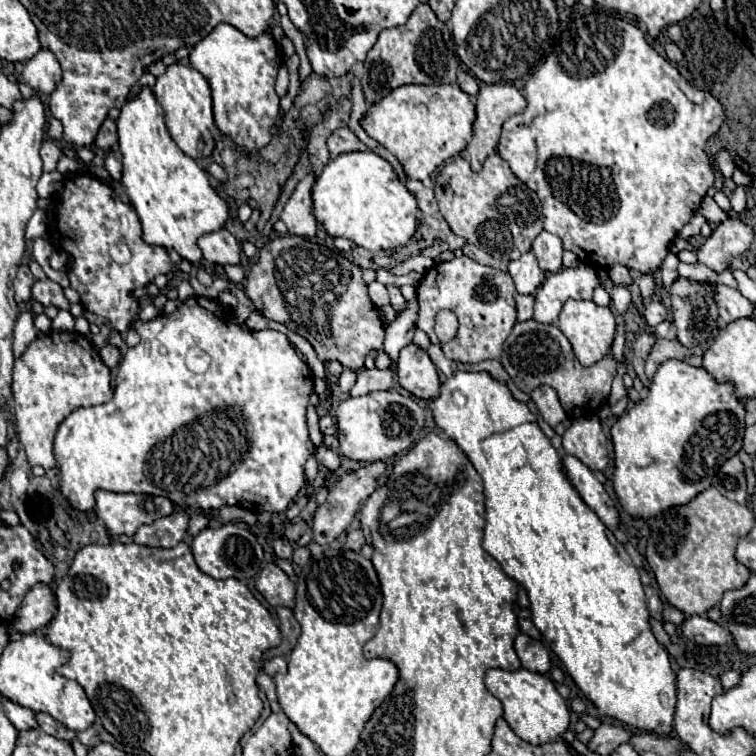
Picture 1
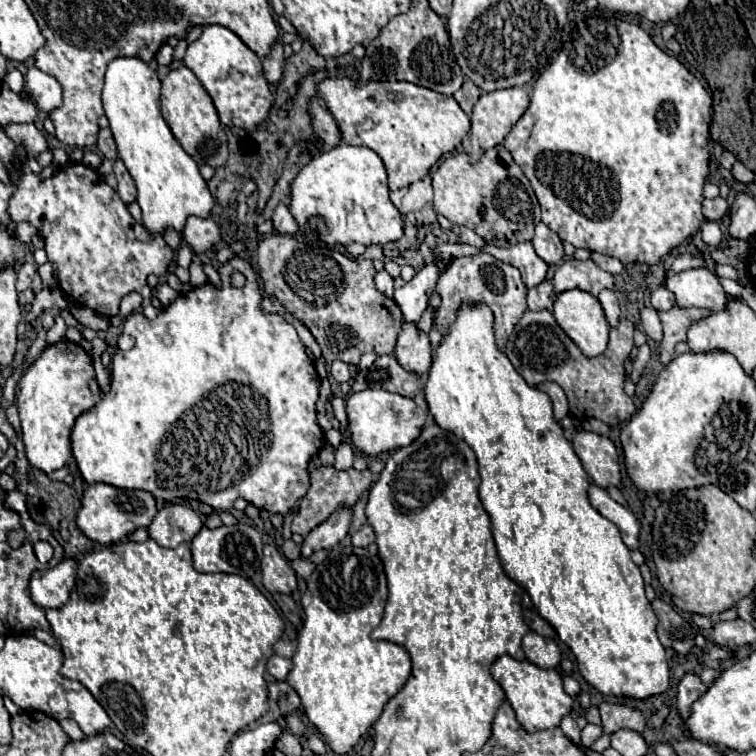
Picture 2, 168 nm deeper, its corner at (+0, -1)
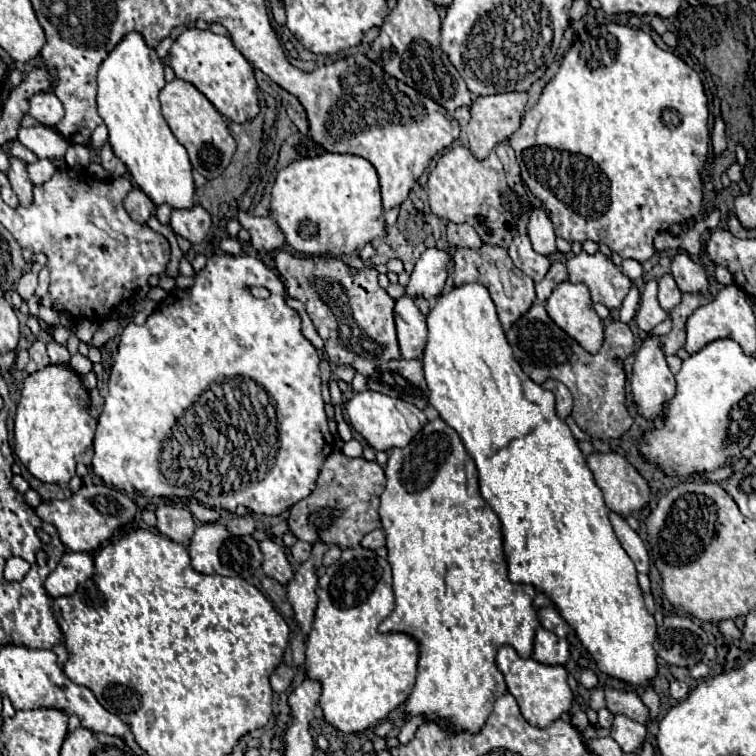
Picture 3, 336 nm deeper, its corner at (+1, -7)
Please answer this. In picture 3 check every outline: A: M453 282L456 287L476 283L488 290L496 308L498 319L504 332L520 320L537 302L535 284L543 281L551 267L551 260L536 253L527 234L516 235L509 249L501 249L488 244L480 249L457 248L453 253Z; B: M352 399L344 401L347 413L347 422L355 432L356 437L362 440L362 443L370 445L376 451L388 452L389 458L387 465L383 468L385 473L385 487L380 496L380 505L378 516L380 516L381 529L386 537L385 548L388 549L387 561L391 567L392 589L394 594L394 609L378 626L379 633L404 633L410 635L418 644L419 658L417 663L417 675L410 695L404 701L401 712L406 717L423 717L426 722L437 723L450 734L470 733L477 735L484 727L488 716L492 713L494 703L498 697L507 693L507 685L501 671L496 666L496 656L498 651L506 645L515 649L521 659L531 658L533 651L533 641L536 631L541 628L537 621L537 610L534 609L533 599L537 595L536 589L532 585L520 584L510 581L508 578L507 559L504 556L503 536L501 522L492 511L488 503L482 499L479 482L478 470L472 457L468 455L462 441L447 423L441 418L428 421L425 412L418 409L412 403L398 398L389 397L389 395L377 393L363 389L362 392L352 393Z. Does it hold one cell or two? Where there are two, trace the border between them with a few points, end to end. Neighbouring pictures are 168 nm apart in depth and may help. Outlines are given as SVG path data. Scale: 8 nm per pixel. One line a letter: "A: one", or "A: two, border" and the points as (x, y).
A: two, border (507, 249), (509, 258), (534, 284)
B: two, border (428, 421), (408, 444), (392, 448), (388, 452)

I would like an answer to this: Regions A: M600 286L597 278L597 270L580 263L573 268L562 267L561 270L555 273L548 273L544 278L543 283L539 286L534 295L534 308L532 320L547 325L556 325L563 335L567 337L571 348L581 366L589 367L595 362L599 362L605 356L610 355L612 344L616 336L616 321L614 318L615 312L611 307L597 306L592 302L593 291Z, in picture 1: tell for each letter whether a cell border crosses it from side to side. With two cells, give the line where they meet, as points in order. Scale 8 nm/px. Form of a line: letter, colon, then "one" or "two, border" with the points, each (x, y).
A: two, border (591, 300), (570, 298), (562, 306), (556, 324)

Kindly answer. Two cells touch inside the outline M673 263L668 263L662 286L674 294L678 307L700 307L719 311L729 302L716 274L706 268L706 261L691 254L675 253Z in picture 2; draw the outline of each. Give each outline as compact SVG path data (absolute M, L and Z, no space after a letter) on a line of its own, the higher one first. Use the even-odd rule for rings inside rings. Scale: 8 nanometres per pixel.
M675 253L675 259L673 263L668 263L666 274L662 282L662 286L666 286L667 278L669 276L675 276L675 274L680 273L680 271L685 271L686 269L696 268L696 267L706 267L706 261L699 257L693 257L691 254L679 254Z
M696 267L669 276L667 289L672 291L676 306L700 307L708 311L719 311L729 302L716 274L706 267Z

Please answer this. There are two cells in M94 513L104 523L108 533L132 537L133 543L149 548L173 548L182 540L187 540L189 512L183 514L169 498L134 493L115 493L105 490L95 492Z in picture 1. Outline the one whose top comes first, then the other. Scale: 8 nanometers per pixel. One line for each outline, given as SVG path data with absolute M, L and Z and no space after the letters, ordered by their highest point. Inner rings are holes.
M95 492L94 513L104 523L108 533L133 537L140 526L170 516L178 509L169 498L134 493Z
M177 509L170 516L155 520L149 525L140 526L132 537L133 543L149 548L173 548L182 540L187 540L189 512L183 514Z

